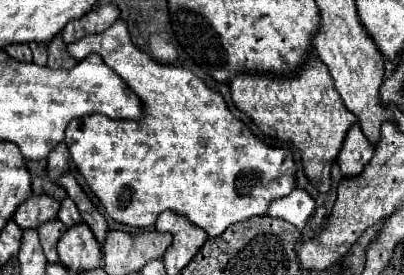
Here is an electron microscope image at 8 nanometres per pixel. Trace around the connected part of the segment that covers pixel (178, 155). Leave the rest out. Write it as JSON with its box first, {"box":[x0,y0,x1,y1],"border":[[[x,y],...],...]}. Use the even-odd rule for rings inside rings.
{"box":[66,19,296,237],"border":[[[122,19],[104,33],[88,35],[68,45],[68,55],[76,61],[92,53],[100,55],[130,87],[132,83],[140,83],[144,105],[160,105],[160,109],[144,107],[146,125],[130,119],[112,121],[106,115],[86,115],[72,119],[66,129],[66,145],[72,161],[114,221],[142,229],[154,225],[156,217],[170,209],[186,215],[190,223],[196,223],[210,237],[220,237],[232,223],[266,215],[272,199],[296,189],[296,165],[290,149],[268,147],[254,137],[230,113],[224,97],[208,89],[196,75],[186,73],[190,83],[180,85],[178,67],[160,65],[138,51]],[[132,71],[142,71],[142,79],[132,79],[138,77],[128,75]],[[208,105],[214,111],[208,111]],[[146,111],[158,111],[154,117],[160,119],[146,119]],[[152,121],[156,123],[152,125]]]}

